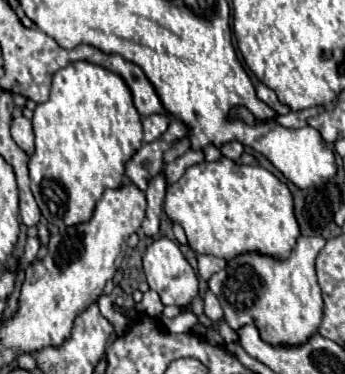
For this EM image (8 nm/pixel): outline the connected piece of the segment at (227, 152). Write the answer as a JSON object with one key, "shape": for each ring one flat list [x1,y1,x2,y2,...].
{"shape":[[232,141,220,148,223,157,236,160,244,152,244,146,238,141]]}

